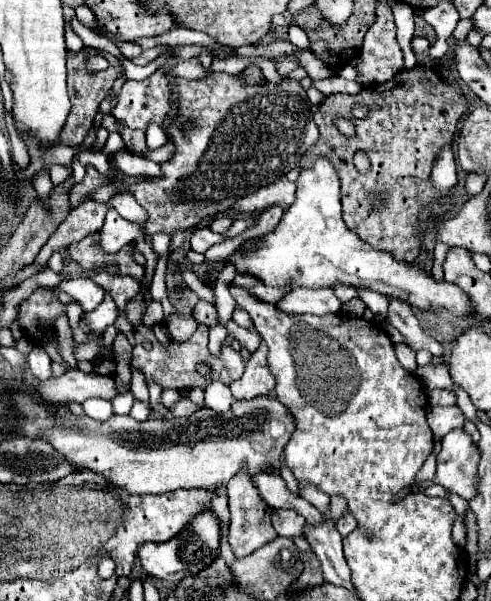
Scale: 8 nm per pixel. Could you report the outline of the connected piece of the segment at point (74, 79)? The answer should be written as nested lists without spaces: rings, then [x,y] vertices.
[[[80,51],[76,55],[72,55],[72,53],[68,55],[68,95],[70,95],[70,101],[72,101],[72,111],[70,111],[68,121],[66,121],[66,125],[64,125],[62,133],[60,133],[60,143],[64,143],[64,145],[78,145],[78,143],[84,141],[86,133],[92,127],[94,115],[98,111],[98,105],[104,101],[106,95],[110,95],[114,81],[124,75],[124,67],[122,65],[120,65],[120,69],[110,65],[106,71],[88,73],[86,71],[86,57],[88,57],[86,51]]]

